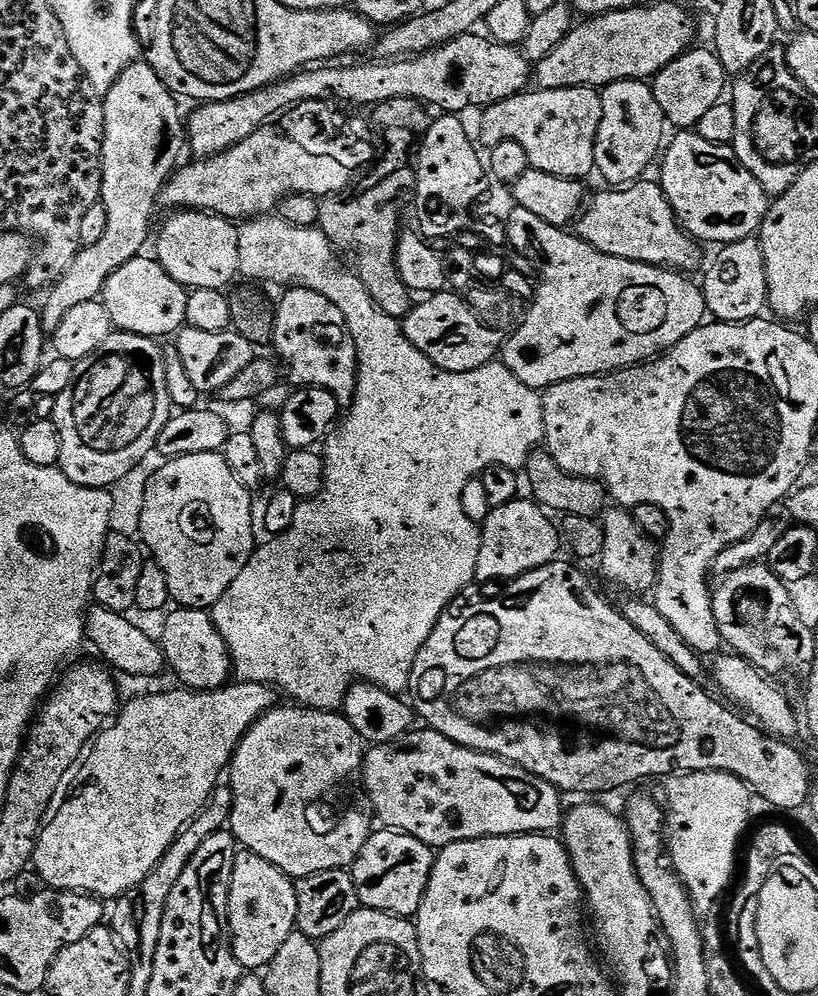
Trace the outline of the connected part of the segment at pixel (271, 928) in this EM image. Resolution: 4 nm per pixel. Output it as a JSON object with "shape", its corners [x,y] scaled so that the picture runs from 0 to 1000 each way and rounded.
{"shape":[[[290,854],[279,899],[279,939],[284,941],[284,957],[291,962],[295,973],[326,973],[335,958],[345,954],[345,946],[363,935],[363,918],[364,902],[358,881],[325,865],[325,861],[315,861],[315,857]]]}

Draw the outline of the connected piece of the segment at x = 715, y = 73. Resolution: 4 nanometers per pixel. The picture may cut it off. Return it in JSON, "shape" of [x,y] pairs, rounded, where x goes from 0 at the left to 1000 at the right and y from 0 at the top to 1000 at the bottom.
{"shape":[[[847,47],[835,52],[824,62],[814,65],[804,75],[797,77],[795,83],[800,98],[804,98],[804,106],[809,106],[809,114],[818,126],[826,131],[850,130],[858,117],[868,111],[868,106],[881,103],[888,96],[888,73],[883,62],[869,47]]]}

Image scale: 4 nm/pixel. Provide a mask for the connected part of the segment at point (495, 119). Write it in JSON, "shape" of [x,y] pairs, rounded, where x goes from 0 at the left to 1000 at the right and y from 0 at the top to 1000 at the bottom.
{"shape":[[[688,88],[687,90],[647,90],[636,92],[632,96],[619,98],[608,104],[600,104],[590,109],[592,121],[587,124],[586,144],[600,147],[615,141],[627,141],[643,151],[643,159],[647,166],[656,173],[677,175],[688,181],[713,182],[714,177],[725,176],[729,160],[726,159],[726,147],[731,127],[736,122],[736,102],[733,92],[727,88]]]}

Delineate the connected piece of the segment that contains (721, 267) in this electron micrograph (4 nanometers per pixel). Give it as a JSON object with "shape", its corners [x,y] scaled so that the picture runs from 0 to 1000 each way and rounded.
{"shape":[[[916,239],[896,245],[884,246],[870,261],[866,274],[858,280],[861,308],[872,322],[883,325],[906,325],[910,321],[923,321],[929,312],[939,309],[936,287],[936,263],[928,240]]]}

